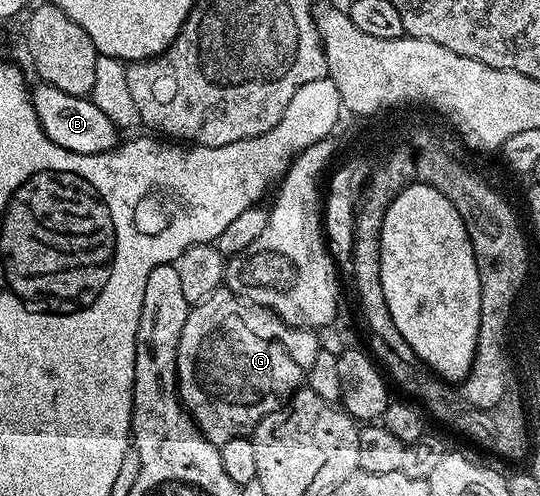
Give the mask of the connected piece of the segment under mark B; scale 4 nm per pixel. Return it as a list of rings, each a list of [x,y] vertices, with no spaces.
[[[45,83],[37,84],[36,87],[31,92],[31,101],[40,119],[41,129],[52,143],[77,154],[98,154],[117,148],[120,141],[117,126],[108,119],[104,111],[96,107],[91,98],[68,95]]]

